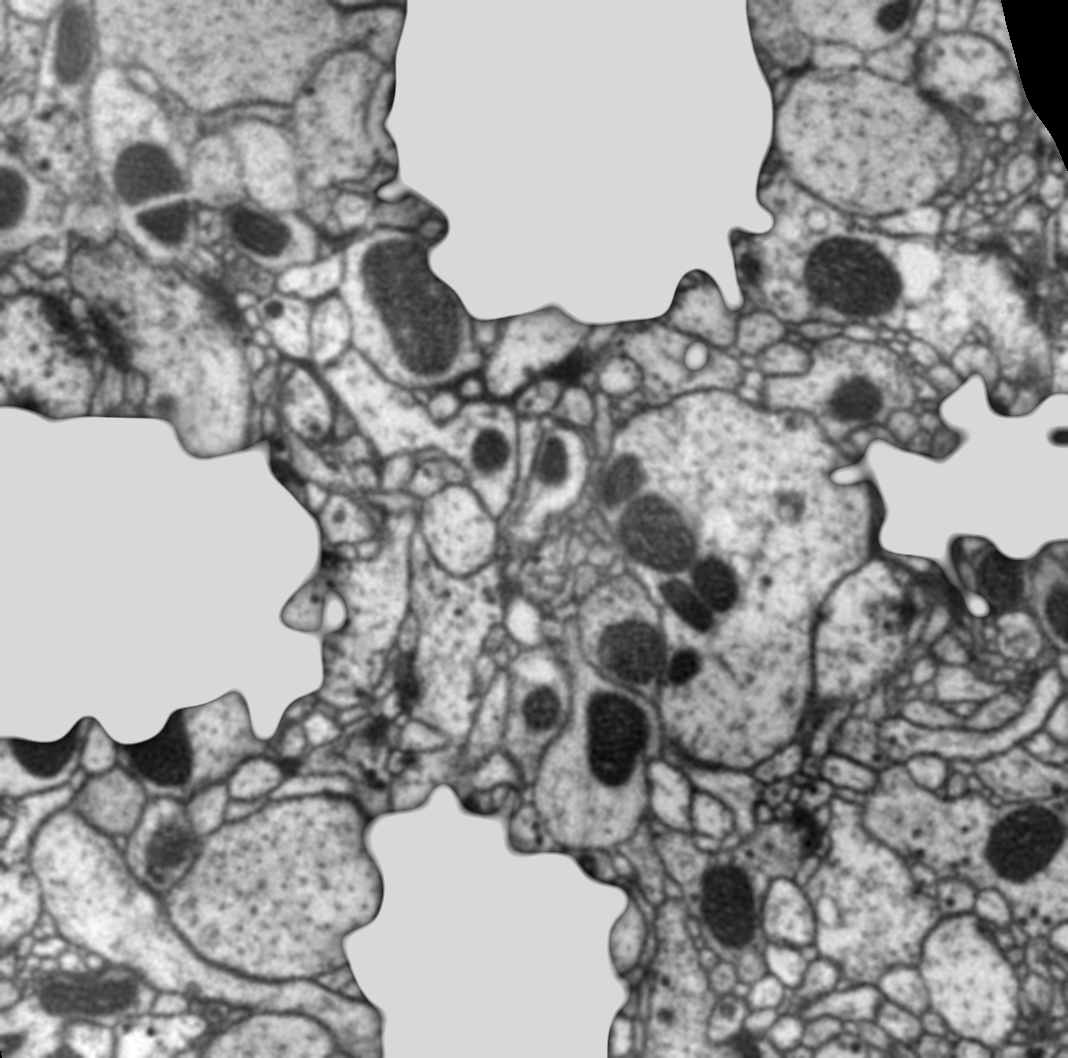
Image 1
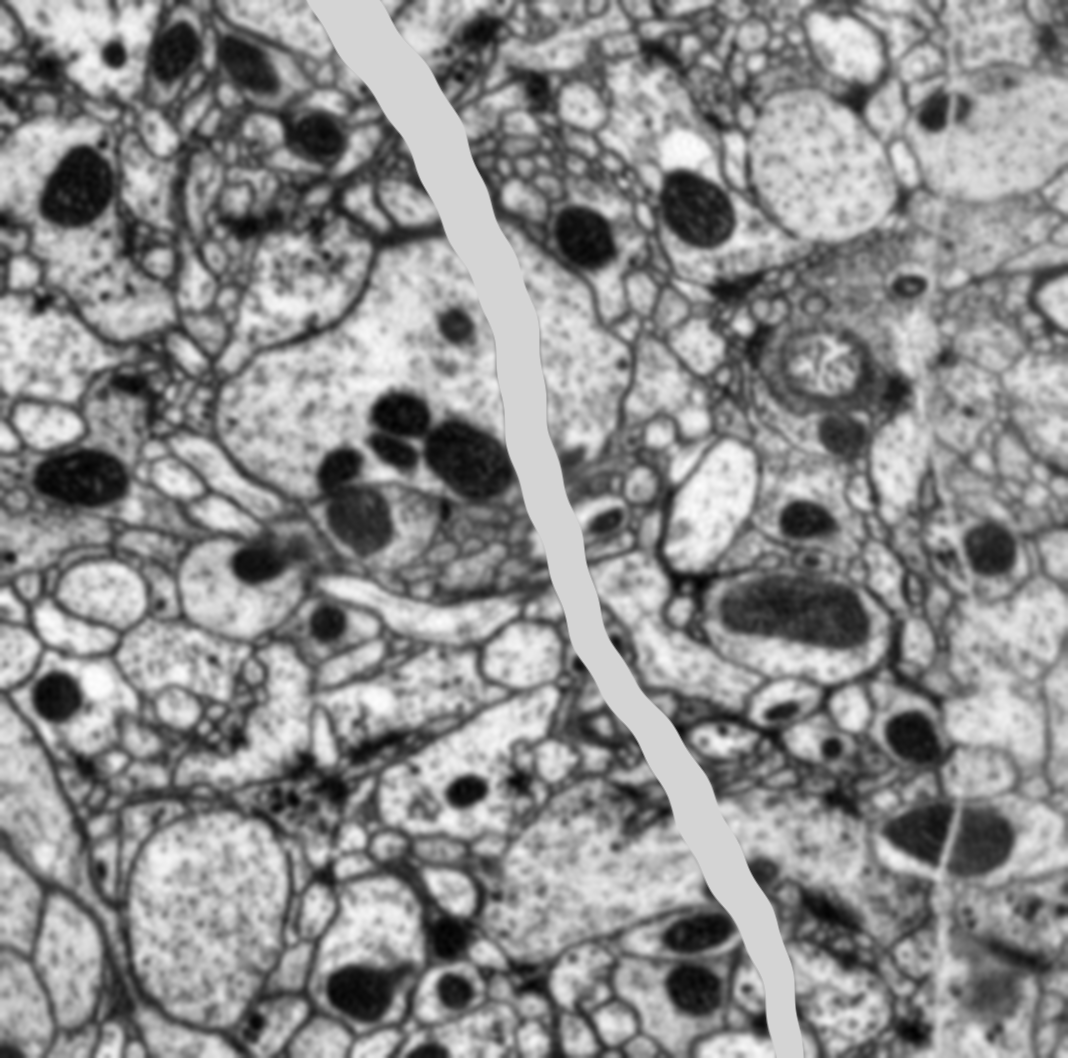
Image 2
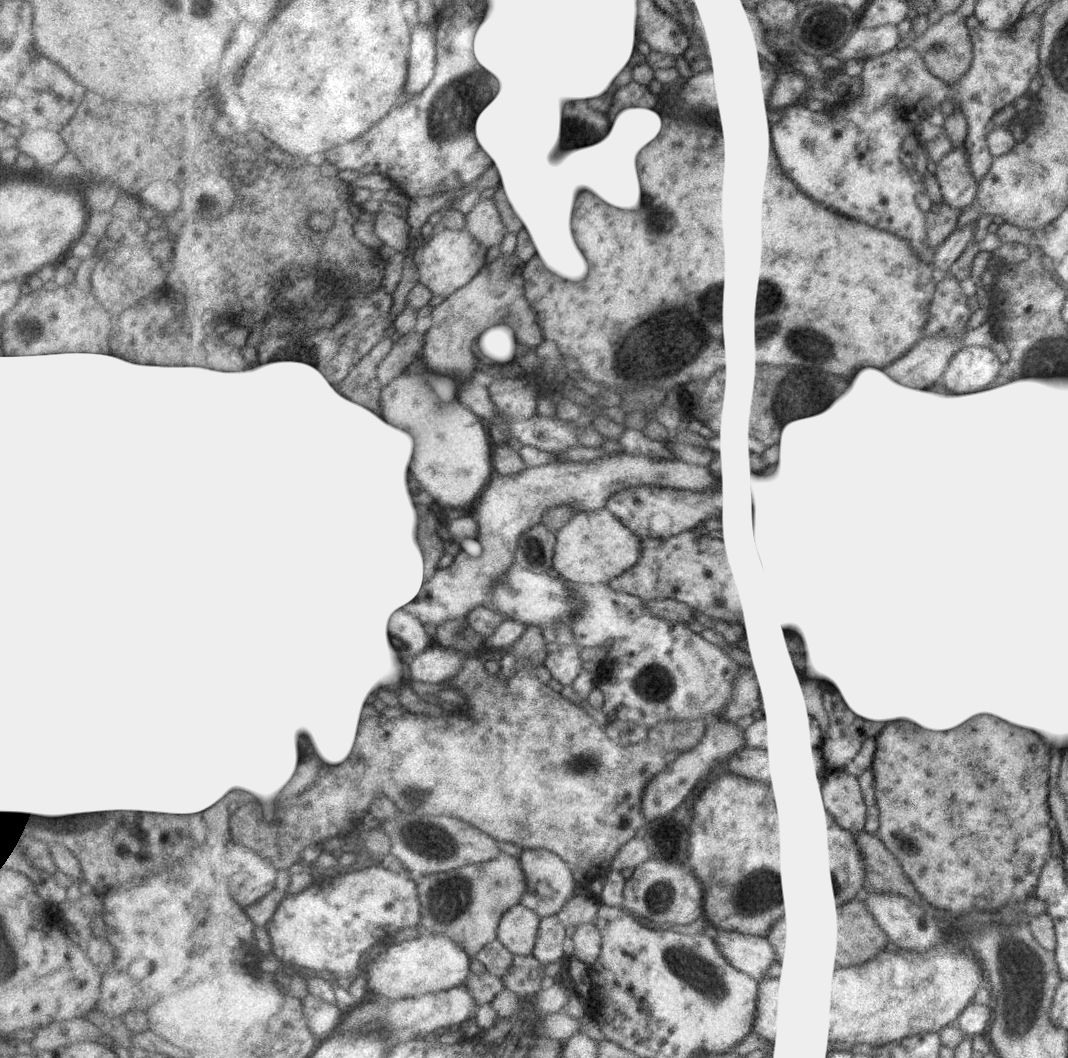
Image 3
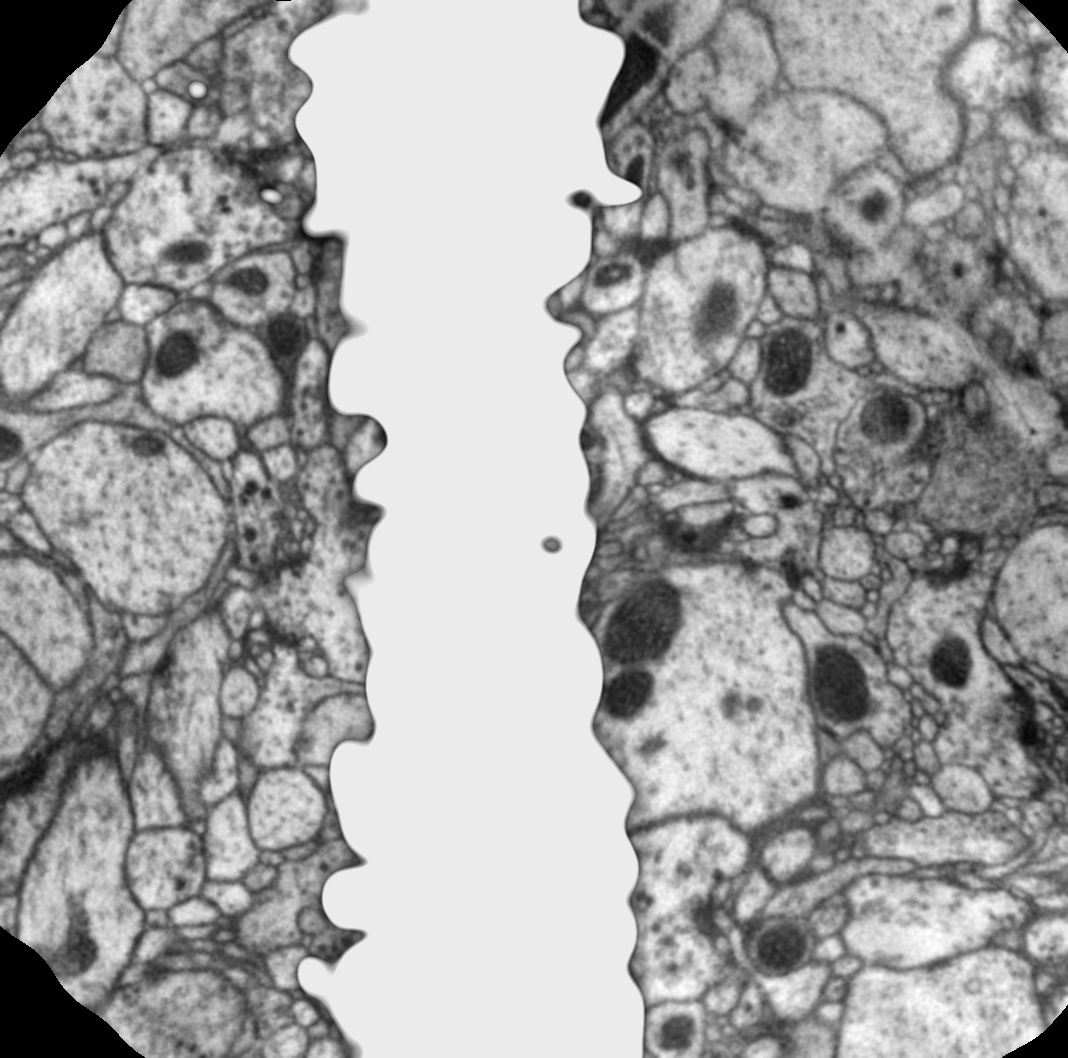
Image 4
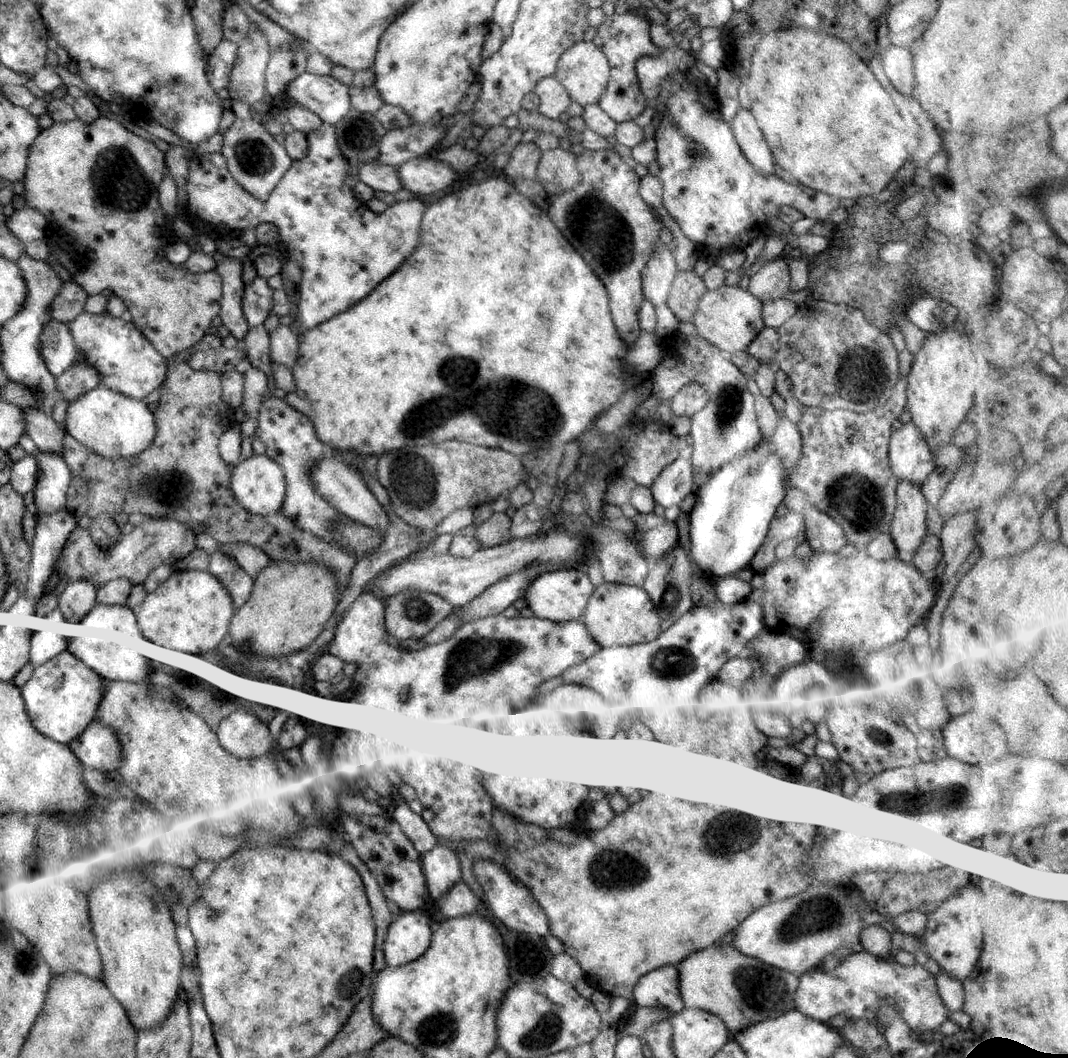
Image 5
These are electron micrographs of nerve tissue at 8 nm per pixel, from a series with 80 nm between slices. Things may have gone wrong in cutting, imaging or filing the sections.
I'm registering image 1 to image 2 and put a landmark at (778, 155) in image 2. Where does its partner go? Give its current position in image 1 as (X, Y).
(888, 180)

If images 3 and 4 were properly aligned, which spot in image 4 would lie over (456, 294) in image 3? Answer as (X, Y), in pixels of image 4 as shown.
(820, 540)

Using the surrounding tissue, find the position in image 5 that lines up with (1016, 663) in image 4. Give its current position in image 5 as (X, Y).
(740, 103)

